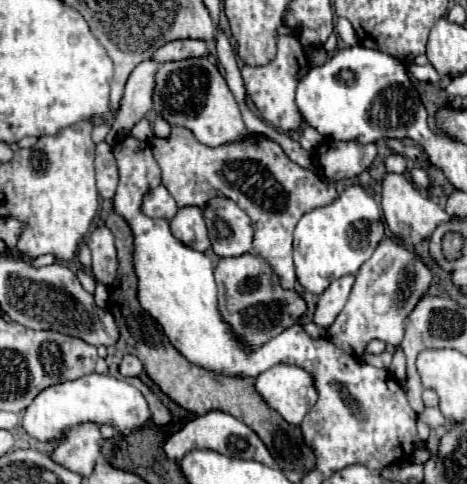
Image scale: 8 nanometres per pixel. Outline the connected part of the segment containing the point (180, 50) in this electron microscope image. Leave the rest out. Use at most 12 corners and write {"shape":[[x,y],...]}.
{"shape":[[176,39],[154,53],[158,63],[202,57],[206,43]]}

